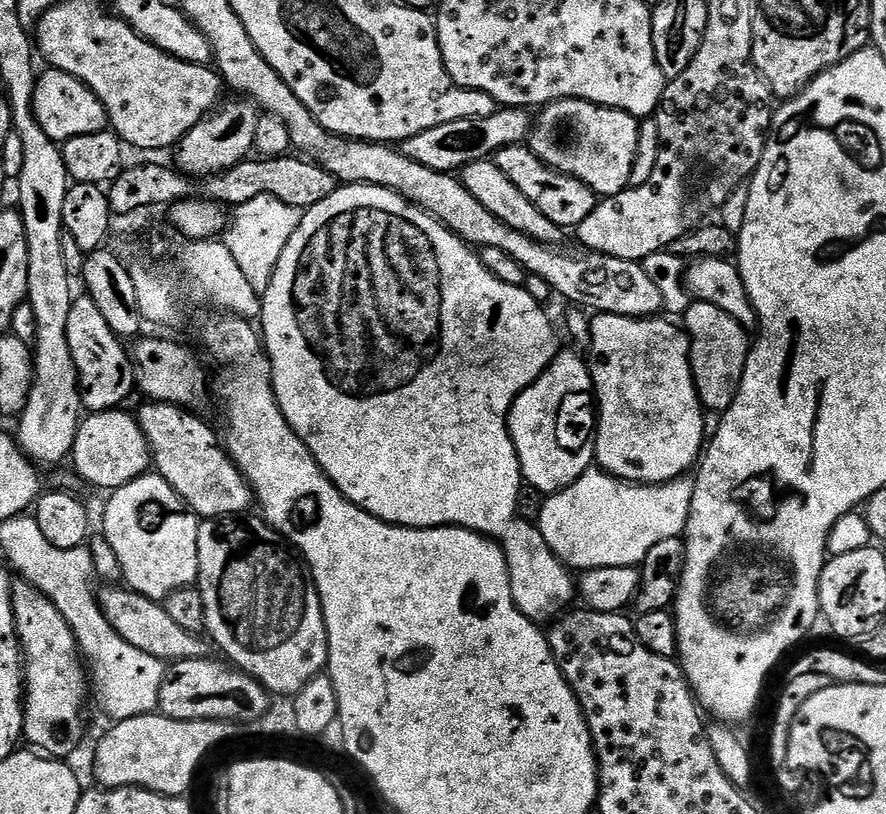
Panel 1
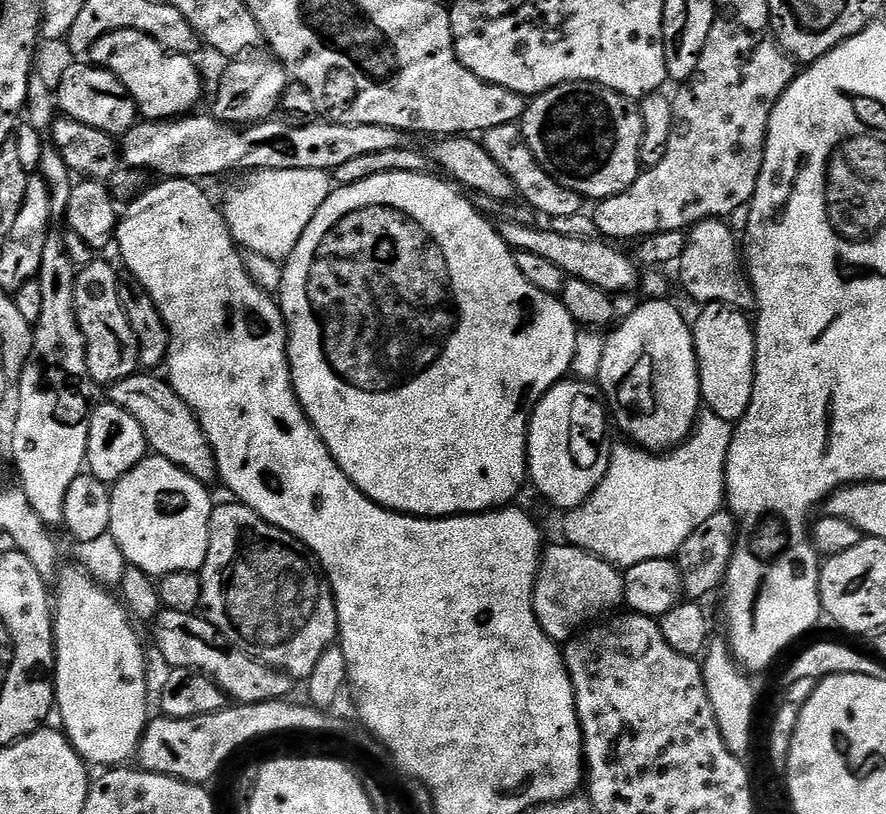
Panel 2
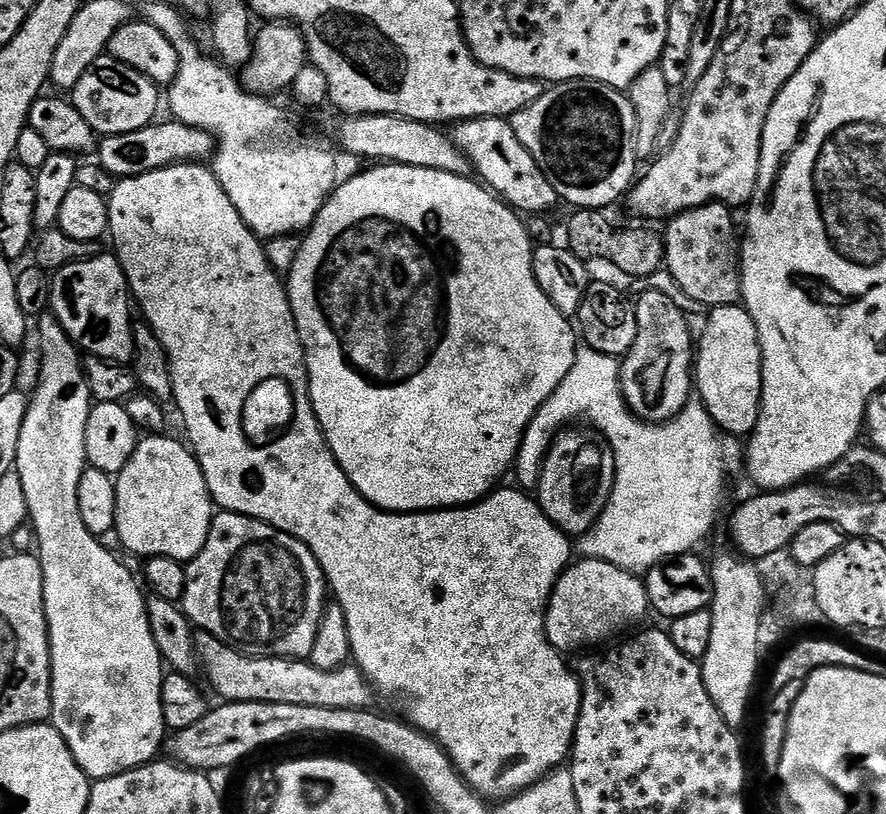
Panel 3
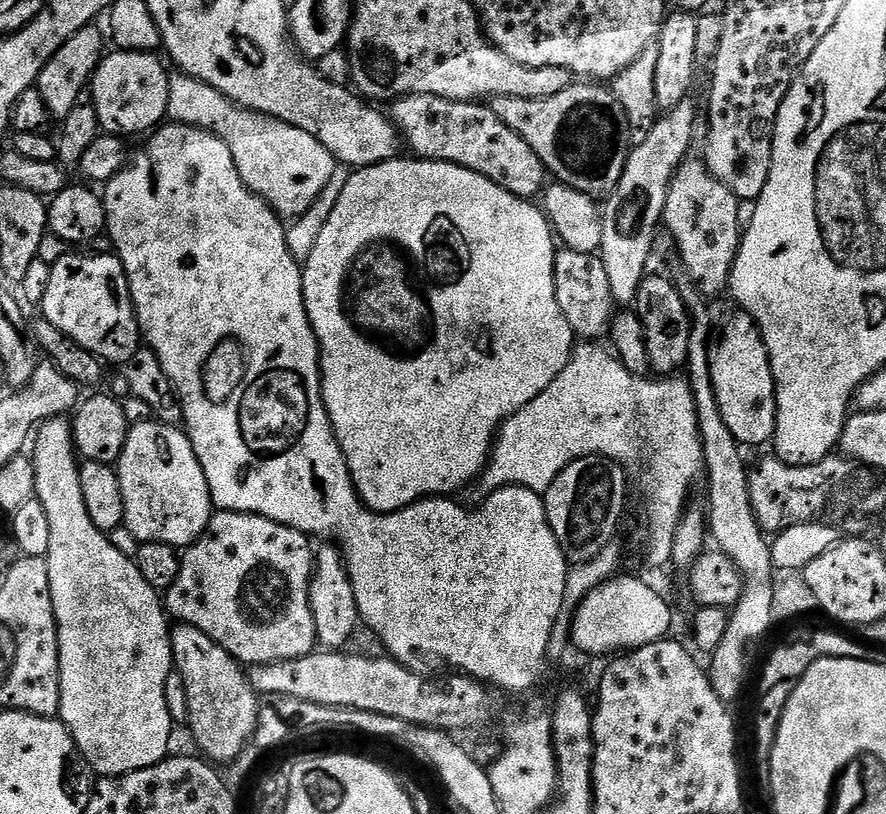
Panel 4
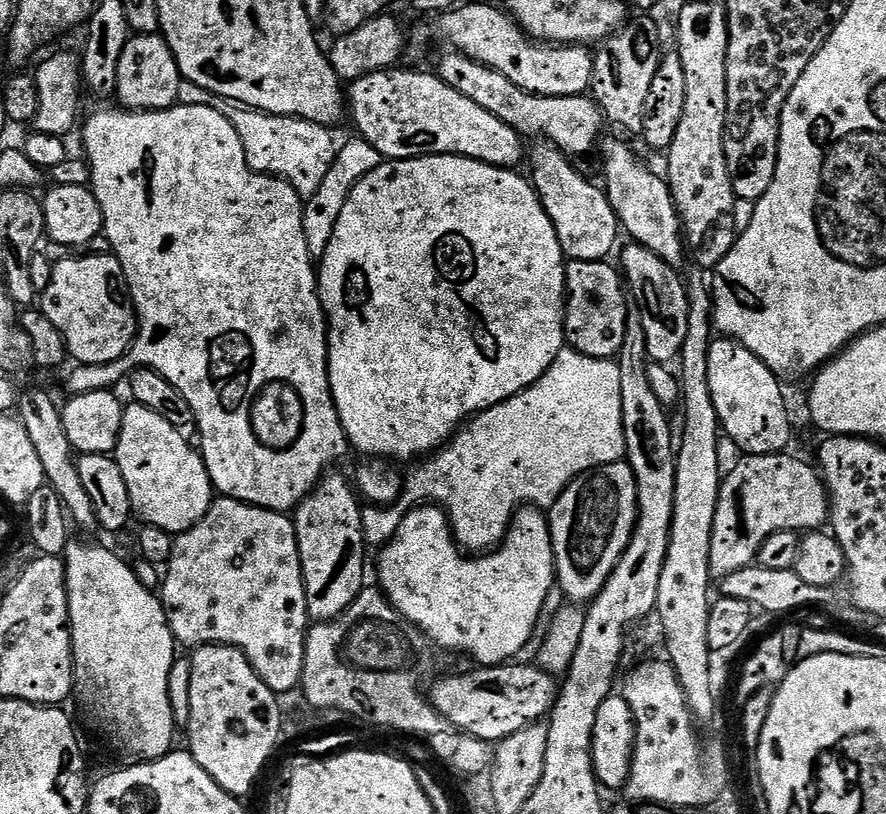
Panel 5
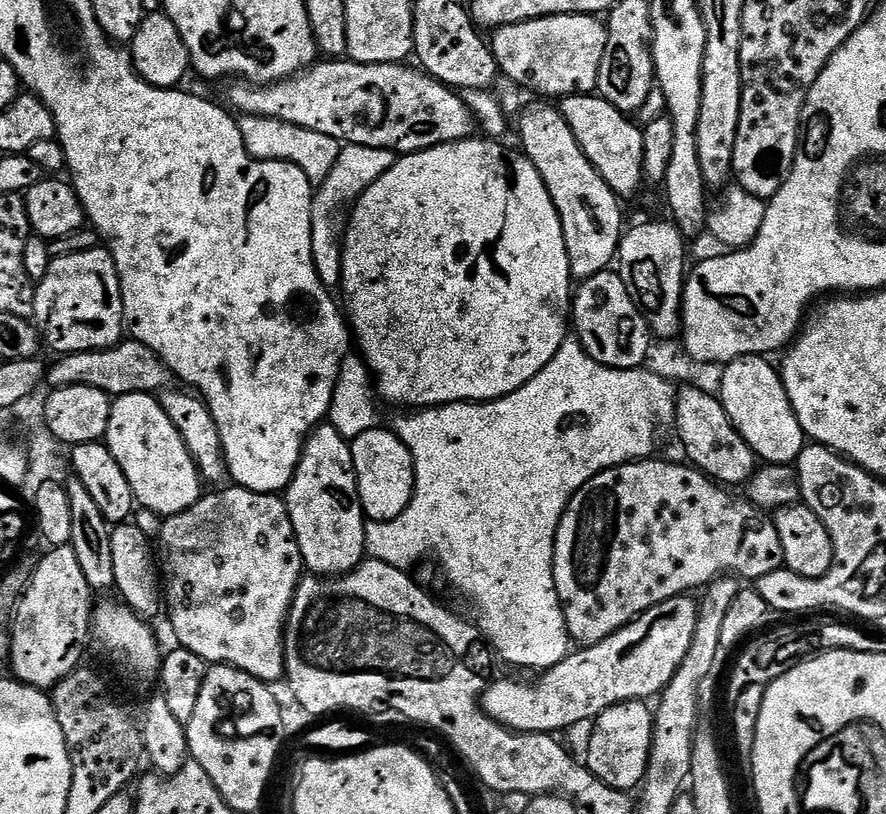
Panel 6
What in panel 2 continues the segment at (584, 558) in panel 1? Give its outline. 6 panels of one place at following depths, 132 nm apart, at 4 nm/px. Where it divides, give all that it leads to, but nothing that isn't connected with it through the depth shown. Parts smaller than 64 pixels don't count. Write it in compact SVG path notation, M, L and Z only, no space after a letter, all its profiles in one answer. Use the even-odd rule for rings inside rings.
M705 411L703 415L696 421L696 427L692 430L692 435L687 441L678 448L673 448L663 454L653 454L645 452L643 448L637 448L631 443L623 442L611 449L608 458L608 469L602 478L602 482L594 490L594 494L590 494L587 504L579 504L577 508L571 509L567 513L568 516L564 520L564 536L569 545L573 548L581 548L587 552L592 552L595 556L600 557L607 564L614 564L621 570L632 568L638 562L646 562L647 560L663 560L665 558L675 557L680 551L682 542L686 542L686 538L690 538L690 534L694 530L698 530L698 526L702 526L702 522L706 522L706 518L710 518L716 512L721 511L722 505L726 500L724 491L724 468L728 464L728 451L730 450L730 442L732 441L733 425L729 421L718 418L713 412Z

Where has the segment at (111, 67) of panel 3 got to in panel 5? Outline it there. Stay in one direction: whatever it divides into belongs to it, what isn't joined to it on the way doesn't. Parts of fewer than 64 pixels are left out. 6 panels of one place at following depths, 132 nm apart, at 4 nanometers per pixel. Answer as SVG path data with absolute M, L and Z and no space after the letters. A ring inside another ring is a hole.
M133 35L126 42L122 56L118 58L116 74L115 99L125 109L133 112L157 112L163 108L171 108L178 101L178 90L182 77L178 70L178 62L164 41L163 35Z

